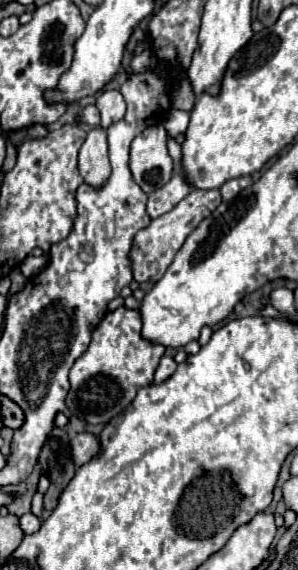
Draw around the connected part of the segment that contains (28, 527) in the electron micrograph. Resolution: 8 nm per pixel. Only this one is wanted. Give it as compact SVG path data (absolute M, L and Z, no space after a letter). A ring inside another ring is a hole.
M28 512L28 514L24 514L24 516L20 518L20 528L22 528L24 534L34 534L40 526L42 526L42 522L40 522L32 512Z

